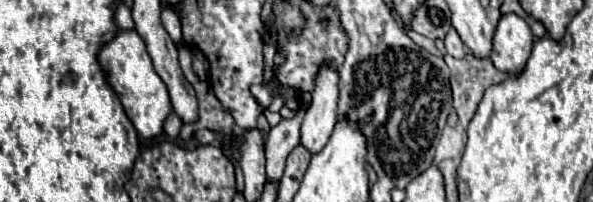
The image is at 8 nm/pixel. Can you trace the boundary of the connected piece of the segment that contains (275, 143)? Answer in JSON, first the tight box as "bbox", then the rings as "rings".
{"bbox":[266,106,306,180],"rings":[[[298,106],[292,118],[282,118],[274,128],[270,128],[266,144],[266,176],[270,180],[280,180],[288,154],[300,144],[300,122],[304,112],[306,108]]]}

